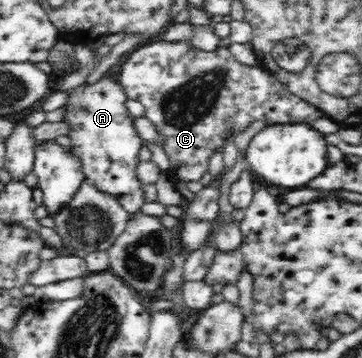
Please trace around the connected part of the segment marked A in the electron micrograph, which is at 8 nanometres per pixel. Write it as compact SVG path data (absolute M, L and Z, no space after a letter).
M103 76L94 84L82 85L72 90L69 102L77 105L67 114L66 119L73 126L69 134L72 138L70 149L82 159L85 176L97 182L100 190L113 194L122 209L132 214L144 202L142 181L134 173L135 166L140 162L137 153L142 146L142 140L130 123L124 98L127 99L127 96L116 85L116 81Z

